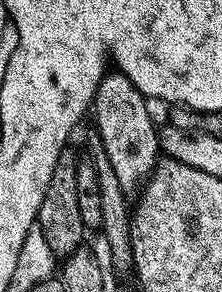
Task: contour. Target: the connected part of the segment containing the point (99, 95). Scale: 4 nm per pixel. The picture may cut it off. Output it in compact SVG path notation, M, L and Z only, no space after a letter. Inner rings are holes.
M119 69L105 72L99 79L92 100L92 115L96 121L96 133L104 141L104 149L110 161L114 159L145 159L150 149L160 148L158 127L148 111L147 98L136 89L135 83Z

